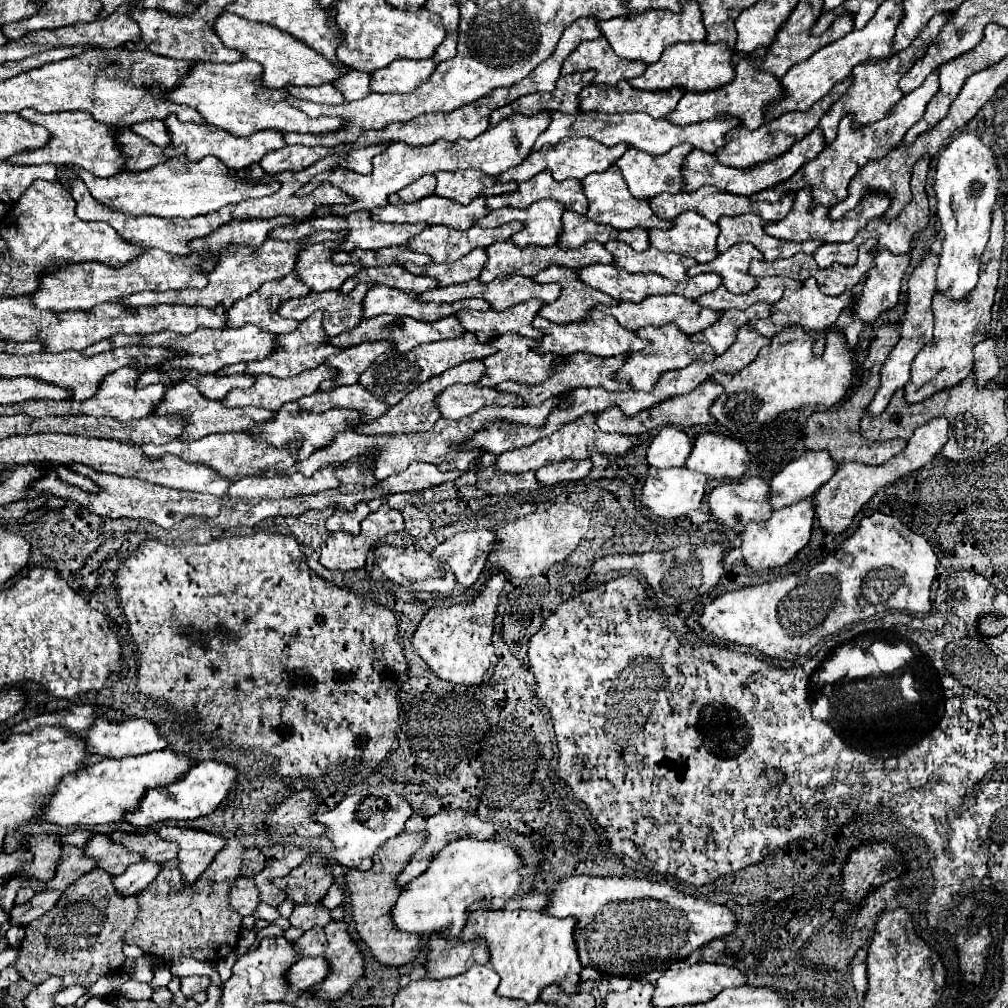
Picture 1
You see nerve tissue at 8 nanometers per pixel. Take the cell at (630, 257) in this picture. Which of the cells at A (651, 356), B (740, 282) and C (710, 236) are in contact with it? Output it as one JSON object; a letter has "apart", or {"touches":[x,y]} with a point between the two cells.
{"A":"apart","B":{"touches":[688,268]},"C":{"touches":[678,253]}}

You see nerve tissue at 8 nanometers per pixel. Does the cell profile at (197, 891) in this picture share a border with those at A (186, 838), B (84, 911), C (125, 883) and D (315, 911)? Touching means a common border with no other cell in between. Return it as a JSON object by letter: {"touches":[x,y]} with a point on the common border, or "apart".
{"A":{"touches":[204,870]},"B":{"touches":[135,921]},"C":{"touches":[150,882]},"D":"apart"}

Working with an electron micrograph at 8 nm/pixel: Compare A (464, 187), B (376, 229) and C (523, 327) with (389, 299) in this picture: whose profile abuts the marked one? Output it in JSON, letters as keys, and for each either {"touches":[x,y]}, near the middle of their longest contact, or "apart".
{"A":"apart","B":"apart","C":{"touches":[472,309]}}

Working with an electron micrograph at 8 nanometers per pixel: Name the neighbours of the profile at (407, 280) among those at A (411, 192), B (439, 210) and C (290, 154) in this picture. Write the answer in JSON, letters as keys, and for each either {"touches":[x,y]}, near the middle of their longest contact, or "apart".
{"A":"apart","B":"apart","C":"apart"}

